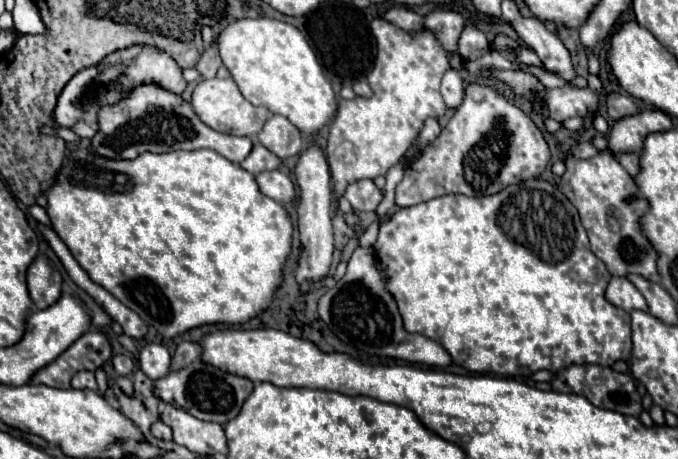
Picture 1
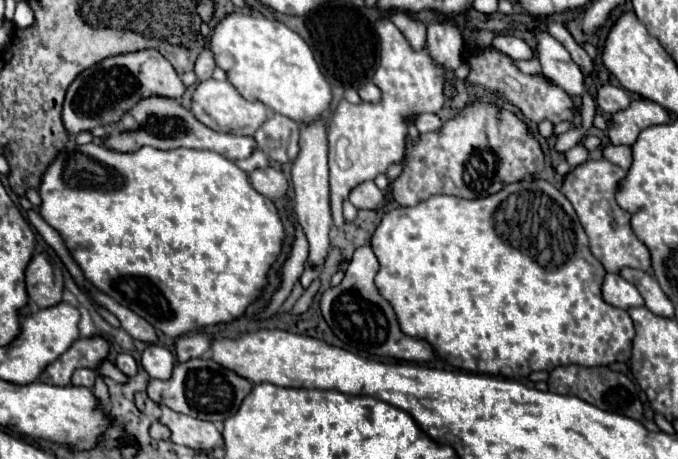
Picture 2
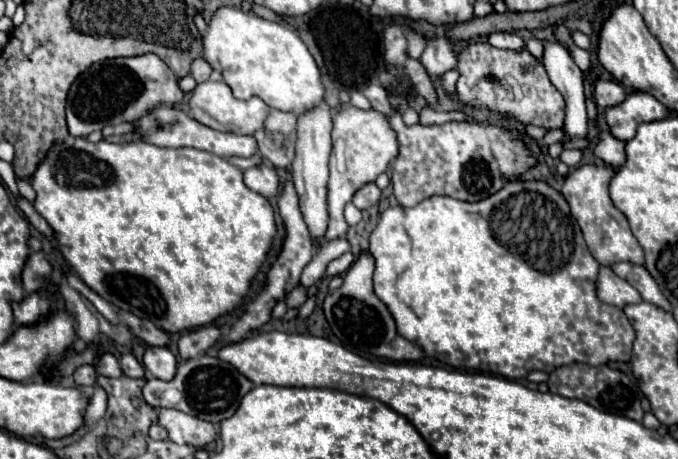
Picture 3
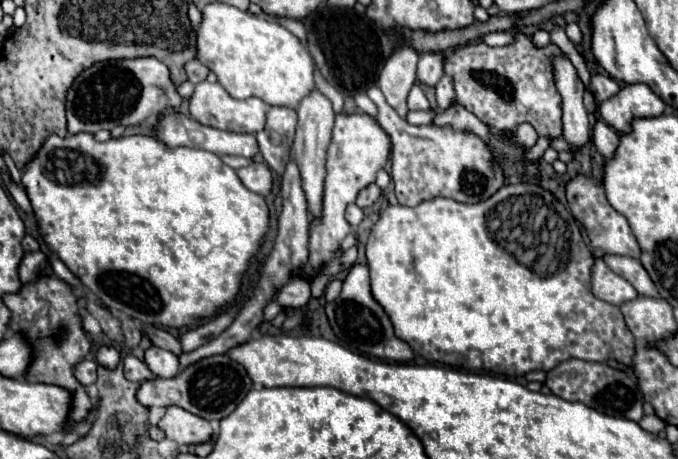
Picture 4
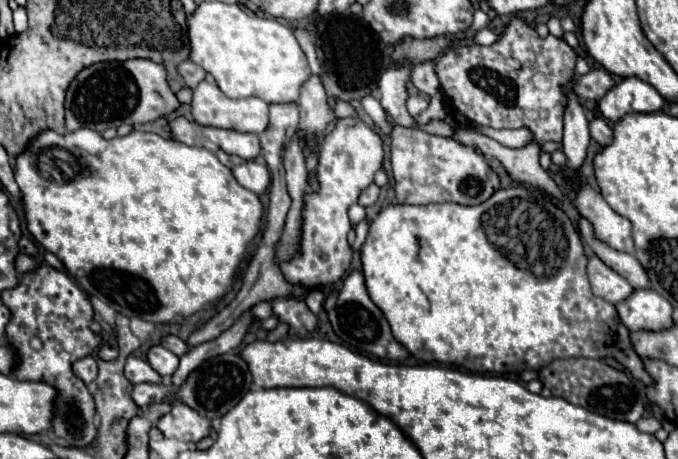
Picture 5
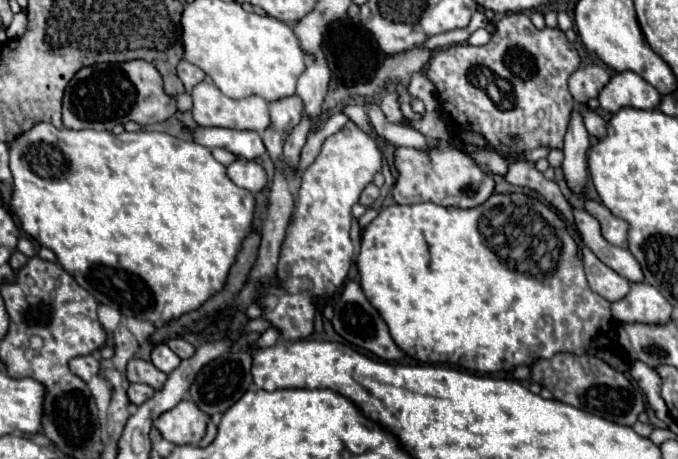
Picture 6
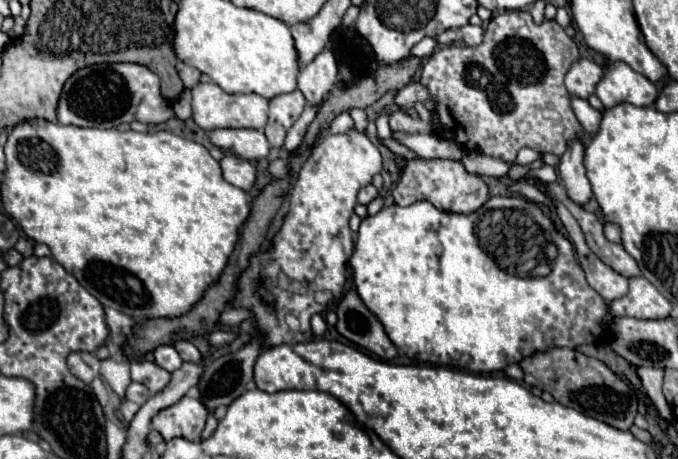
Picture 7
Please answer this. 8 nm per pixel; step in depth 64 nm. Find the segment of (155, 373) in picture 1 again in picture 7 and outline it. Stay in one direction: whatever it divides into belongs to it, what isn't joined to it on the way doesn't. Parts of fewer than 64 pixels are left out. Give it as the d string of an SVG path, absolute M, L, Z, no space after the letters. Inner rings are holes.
M160 346L160 348L156 348L154 350L154 362L160 368L168 370L168 372L174 372L174 370L178 370L182 366L182 358L178 356L178 352L172 346Z

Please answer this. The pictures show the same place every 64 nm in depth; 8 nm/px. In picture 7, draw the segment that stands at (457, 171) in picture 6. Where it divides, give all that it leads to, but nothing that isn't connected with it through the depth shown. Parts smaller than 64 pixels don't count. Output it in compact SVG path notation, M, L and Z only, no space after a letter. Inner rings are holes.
M410 158L406 160L404 172L392 190L392 196L398 206L410 206L418 200L428 200L436 208L446 212L458 212L458 214L470 214L478 210L488 200L488 186L486 182L472 172L466 172L464 164L460 160L426 160L426 158Z

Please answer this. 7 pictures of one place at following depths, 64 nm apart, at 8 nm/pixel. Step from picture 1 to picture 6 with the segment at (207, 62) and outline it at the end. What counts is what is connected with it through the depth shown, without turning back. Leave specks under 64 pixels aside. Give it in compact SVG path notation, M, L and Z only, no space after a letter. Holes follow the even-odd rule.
M182 60L182 62L178 64L178 76L180 76L180 80L184 82L186 92L192 92L192 88L194 88L198 82L204 80L204 72L202 72L198 66L194 66L194 64L186 62L186 60Z

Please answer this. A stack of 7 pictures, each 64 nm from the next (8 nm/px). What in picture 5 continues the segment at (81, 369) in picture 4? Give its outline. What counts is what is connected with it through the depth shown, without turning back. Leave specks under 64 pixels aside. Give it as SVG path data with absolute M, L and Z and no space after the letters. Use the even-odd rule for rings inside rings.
M86 356L86 358L80 358L72 364L72 370L74 374L84 382L84 384L90 384L96 380L96 374L98 374L98 366L96 366L96 360L92 356Z

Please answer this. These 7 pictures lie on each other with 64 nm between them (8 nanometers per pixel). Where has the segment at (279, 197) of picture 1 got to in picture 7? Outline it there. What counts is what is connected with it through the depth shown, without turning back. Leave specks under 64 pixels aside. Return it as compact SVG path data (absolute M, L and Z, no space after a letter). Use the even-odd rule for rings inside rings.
M228 154L228 156L224 156L224 160L220 160L220 166L222 166L224 178L230 184L234 184L238 188L244 188L246 192L250 192L254 188L258 170L256 170L256 166L252 162Z

